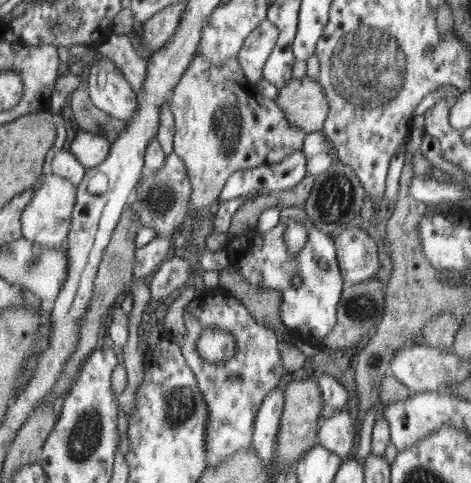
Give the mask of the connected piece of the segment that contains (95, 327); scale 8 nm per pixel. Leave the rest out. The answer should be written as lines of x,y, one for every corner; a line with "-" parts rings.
126,213
122,214
121,220
118,222
118,226
114,229
112,240
109,242
109,246
105,249
105,254
102,257
100,269
97,271
96,288
94,288
93,300
88,305
88,311
82,321
82,327
80,327
80,337
78,337
78,343
76,343
76,349
74,353
66,359
62,369
62,374
58,377
58,381
52,385
52,389
42,397
39,406
36,409
41,408
42,404
48,404
48,402
62,401
67,392
72,388
72,385
77,380
79,371
81,370
84,361
88,359
88,355
92,353
96,346
98,346
98,336
100,336
100,328
102,328
102,316
108,312
116,300
116,297
124,293
128,288
129,283
133,279
133,263
134,253
136,253
136,233
140,225
132,223
127,217

